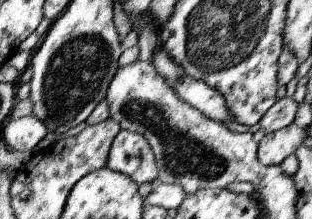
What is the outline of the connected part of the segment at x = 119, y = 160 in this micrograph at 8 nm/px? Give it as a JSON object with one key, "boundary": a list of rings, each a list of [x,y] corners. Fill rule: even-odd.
{"boundary":[[[125,130],[115,136],[106,166],[130,176],[139,185],[158,180],[161,169],[146,136]]]}

